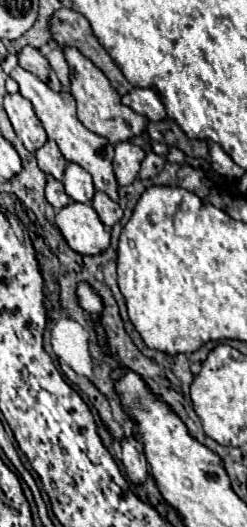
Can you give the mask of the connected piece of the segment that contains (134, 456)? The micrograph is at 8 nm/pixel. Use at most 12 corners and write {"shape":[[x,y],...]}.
{"shape":[[134,437],[122,441],[122,463],[132,483],[148,479],[148,463]]}

